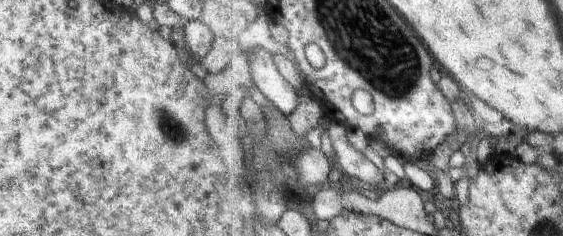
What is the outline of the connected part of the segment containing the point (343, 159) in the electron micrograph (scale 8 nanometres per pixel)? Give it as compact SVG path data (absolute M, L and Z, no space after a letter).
M338 122L330 126L330 138L334 148L334 157L337 166L350 177L360 180L361 184L377 186L380 190L386 190L386 169L381 169L365 153L356 150L348 140L349 127Z

